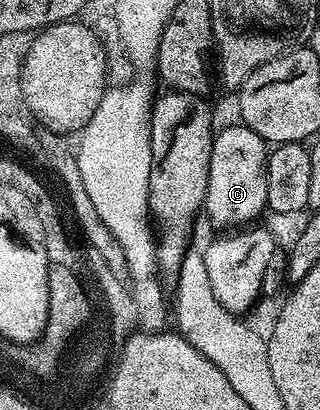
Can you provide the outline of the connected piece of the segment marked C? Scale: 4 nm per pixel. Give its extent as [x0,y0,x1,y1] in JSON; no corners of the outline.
[205,123,268,231]

